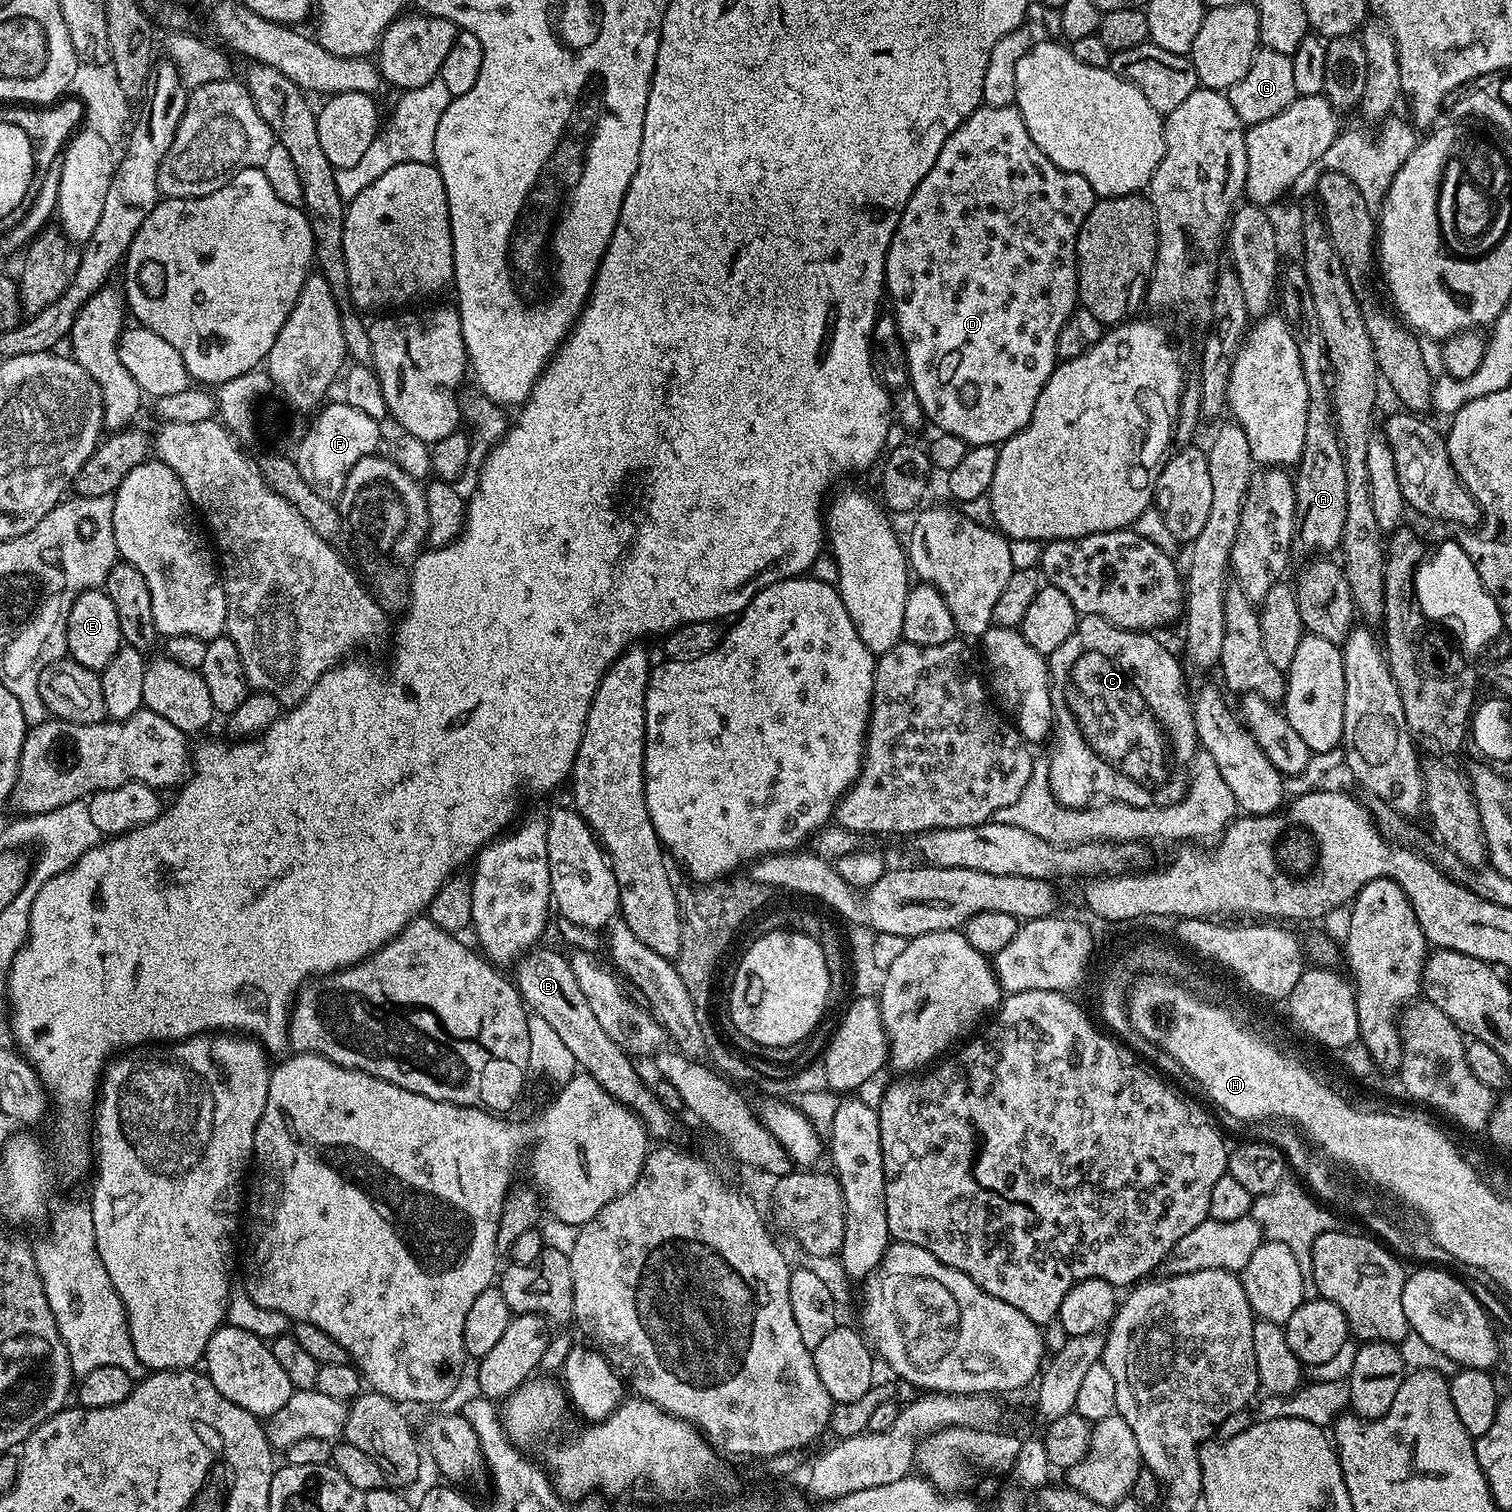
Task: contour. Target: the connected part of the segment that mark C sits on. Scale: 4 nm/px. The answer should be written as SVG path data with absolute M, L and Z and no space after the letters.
M1081 615L1070 638L1047 657L1052 686L1051 735L1054 740L1056 736L1056 745L1046 763L1050 790L1064 808L1086 808L1097 798L1145 808L1166 806L1184 797L1186 769L1198 755L1192 705L1189 693L1184 693L1184 672L1175 654L1152 636L1119 628L1101 616Z

